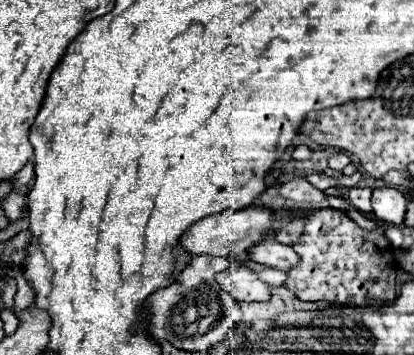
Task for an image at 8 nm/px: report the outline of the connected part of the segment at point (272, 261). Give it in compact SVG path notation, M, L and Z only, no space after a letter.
M264 239L262 243L256 243L252 249L248 249L248 253L252 261L282 271L290 271L292 267L296 267L296 263L300 263L296 251L290 245L278 243L276 239Z

